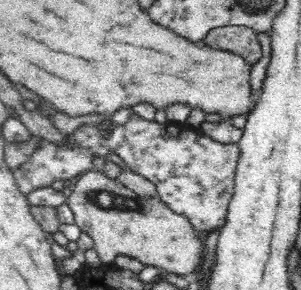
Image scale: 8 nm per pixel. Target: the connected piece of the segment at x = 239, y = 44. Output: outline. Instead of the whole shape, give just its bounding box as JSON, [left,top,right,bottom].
[202,26,263,67]

